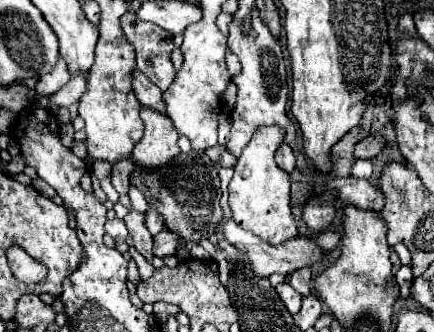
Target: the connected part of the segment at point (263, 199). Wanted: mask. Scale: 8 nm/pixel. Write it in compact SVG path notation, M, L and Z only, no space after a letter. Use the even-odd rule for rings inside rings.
M279 126L257 128L243 154L239 156L235 174L229 182L229 206L233 220L269 244L281 244L297 236L297 224L289 206L289 174L275 164L275 152L283 144L283 138L285 130Z

